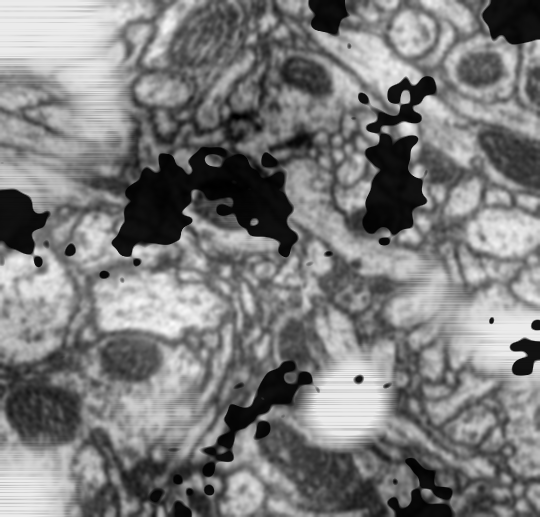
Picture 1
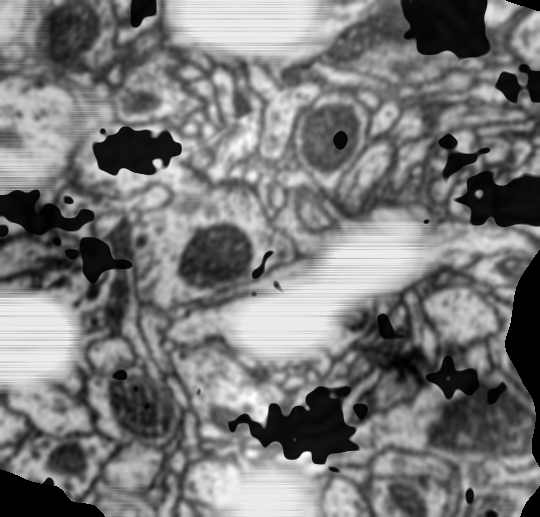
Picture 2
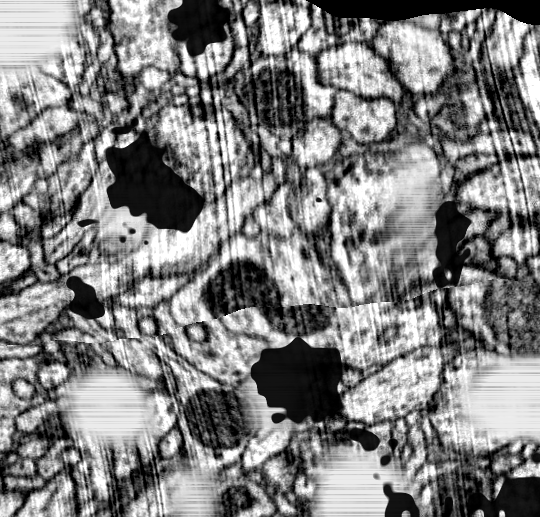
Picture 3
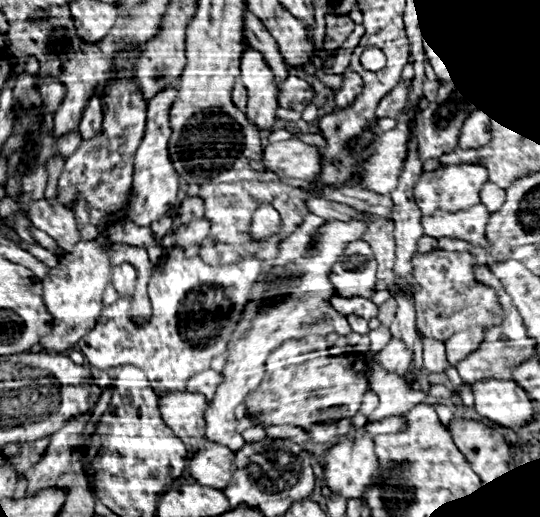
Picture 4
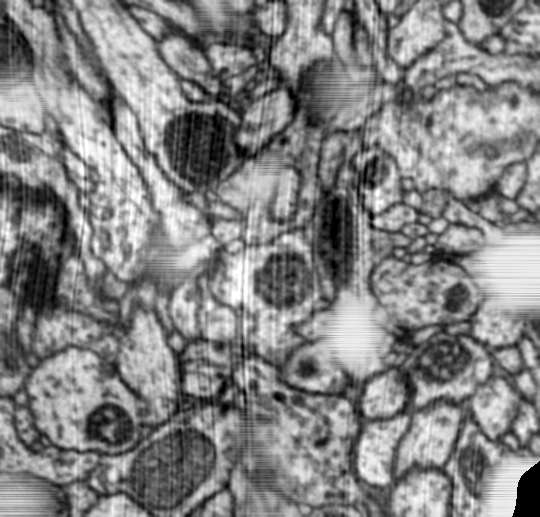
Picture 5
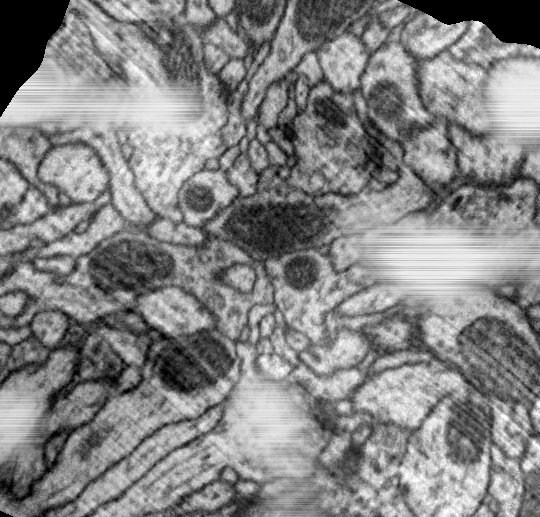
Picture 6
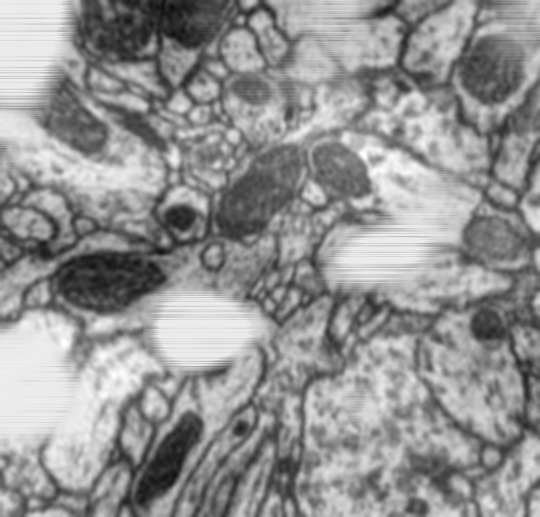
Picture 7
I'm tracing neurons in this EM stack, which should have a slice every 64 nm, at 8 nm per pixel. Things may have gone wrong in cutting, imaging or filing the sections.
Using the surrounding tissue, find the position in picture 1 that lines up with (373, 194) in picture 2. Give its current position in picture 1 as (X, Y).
(362, 340)

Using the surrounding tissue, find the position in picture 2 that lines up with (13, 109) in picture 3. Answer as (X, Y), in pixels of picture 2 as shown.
(415, 493)

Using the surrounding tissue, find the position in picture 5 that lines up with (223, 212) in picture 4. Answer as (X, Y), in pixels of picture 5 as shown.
(247, 197)

